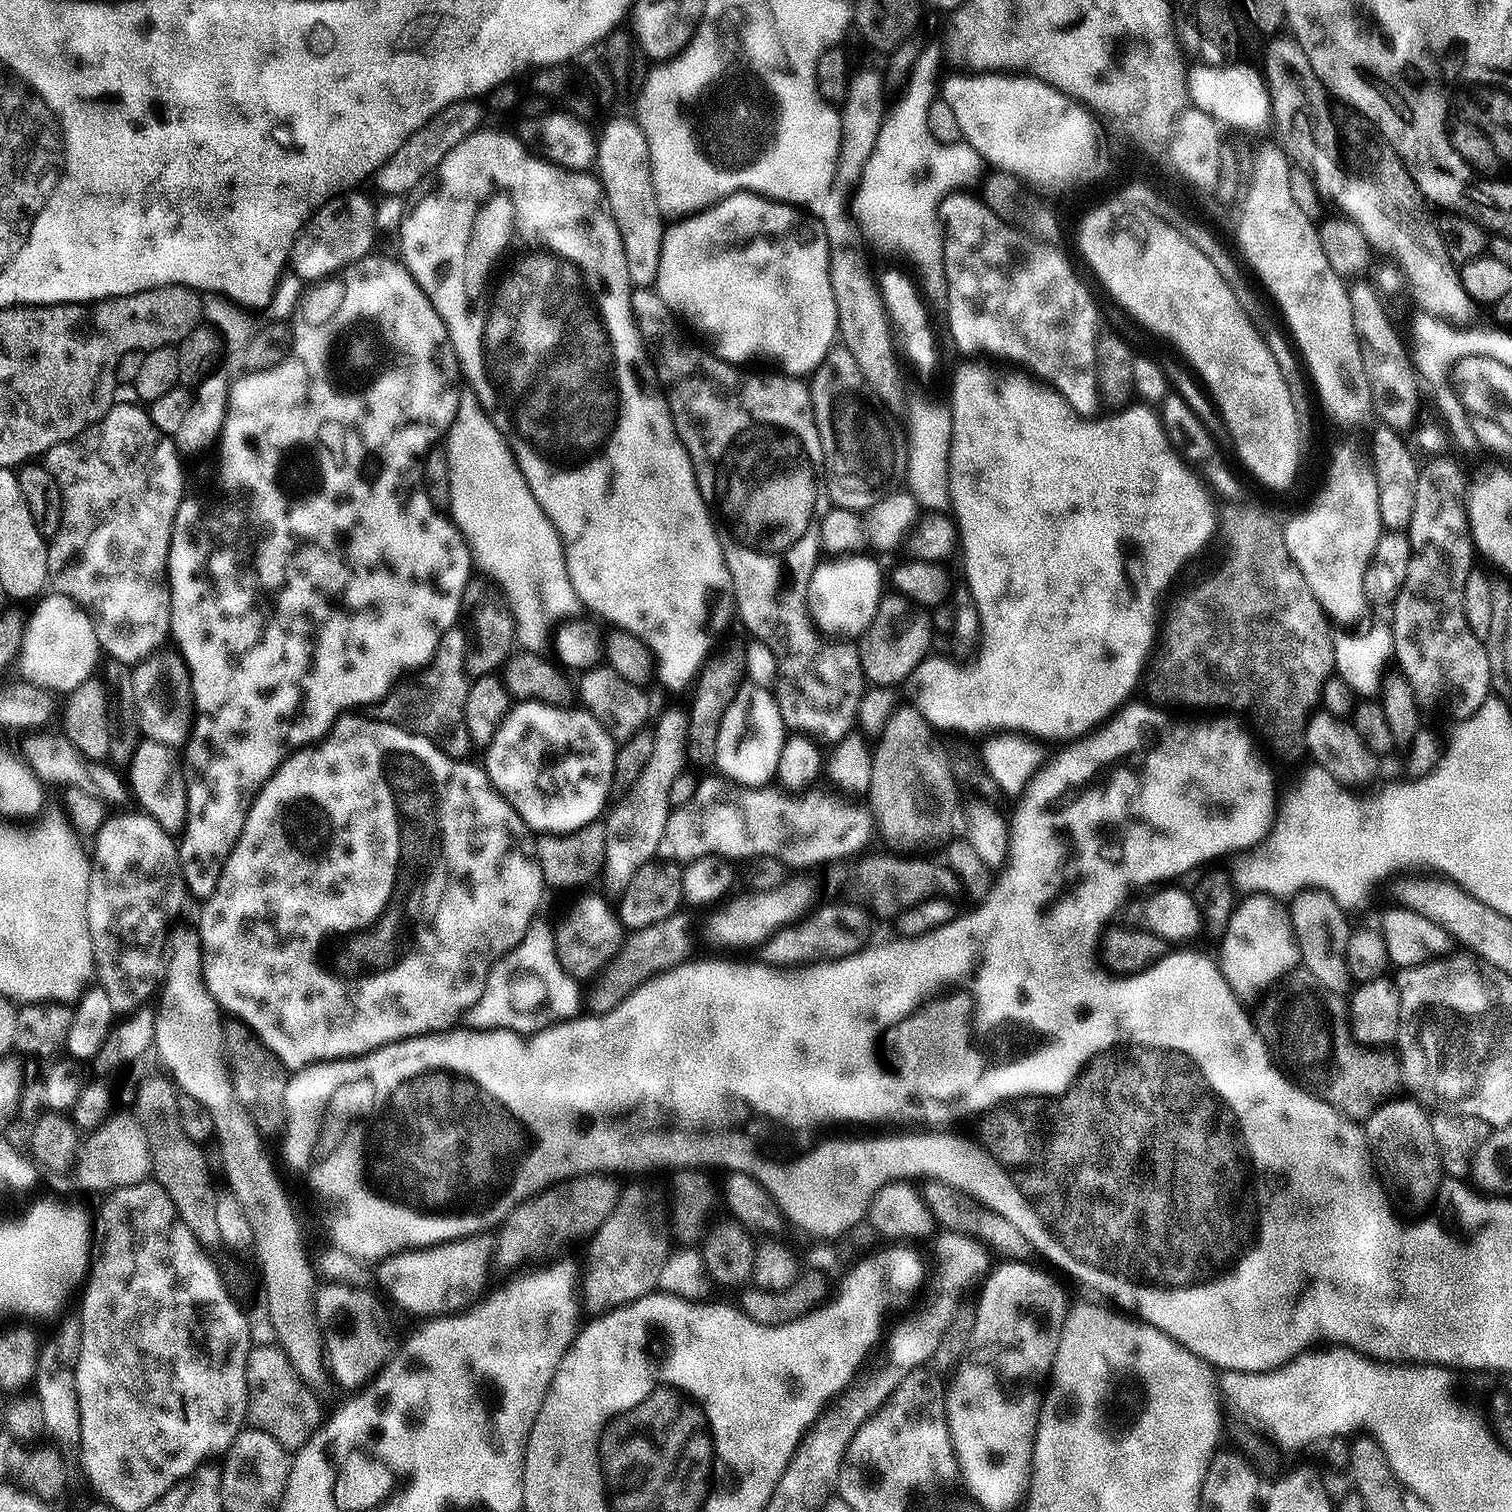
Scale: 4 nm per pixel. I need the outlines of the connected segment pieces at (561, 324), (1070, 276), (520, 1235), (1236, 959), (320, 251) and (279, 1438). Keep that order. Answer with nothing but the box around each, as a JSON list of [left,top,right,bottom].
[[399,130,734,688],[940,191,1098,417],[494,1174,621,1268],[1219,895,1300,1001],[290,190,376,282],[248,1343,322,1450]]

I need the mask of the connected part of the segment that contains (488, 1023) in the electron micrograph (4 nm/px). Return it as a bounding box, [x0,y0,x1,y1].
[462,918,581,1034]

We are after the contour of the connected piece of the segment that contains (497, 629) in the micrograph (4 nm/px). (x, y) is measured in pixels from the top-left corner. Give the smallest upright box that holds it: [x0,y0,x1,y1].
[462,579,516,678]

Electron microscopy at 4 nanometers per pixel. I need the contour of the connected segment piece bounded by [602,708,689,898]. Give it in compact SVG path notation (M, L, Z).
M668 708L660 716L656 728L652 732L654 738L654 754L650 754L650 762L646 762L646 770L642 770L642 774L638 774L638 782L634 782L634 786L629 792L623 793L619 797L620 801L616 805L611 805L610 811L607 813L606 819L603 821L606 830L606 858L604 859L604 871L602 873L602 881L604 880L603 891L609 897L619 897L621 892L626 890L626 886L630 886L630 878L634 878L634 874L638 874L638 870L646 863L649 863L658 853L658 842L662 842L662 830L666 830L666 818L670 811L670 792L674 784L674 780L685 771L689 763L688 758L688 713L684 708Z

